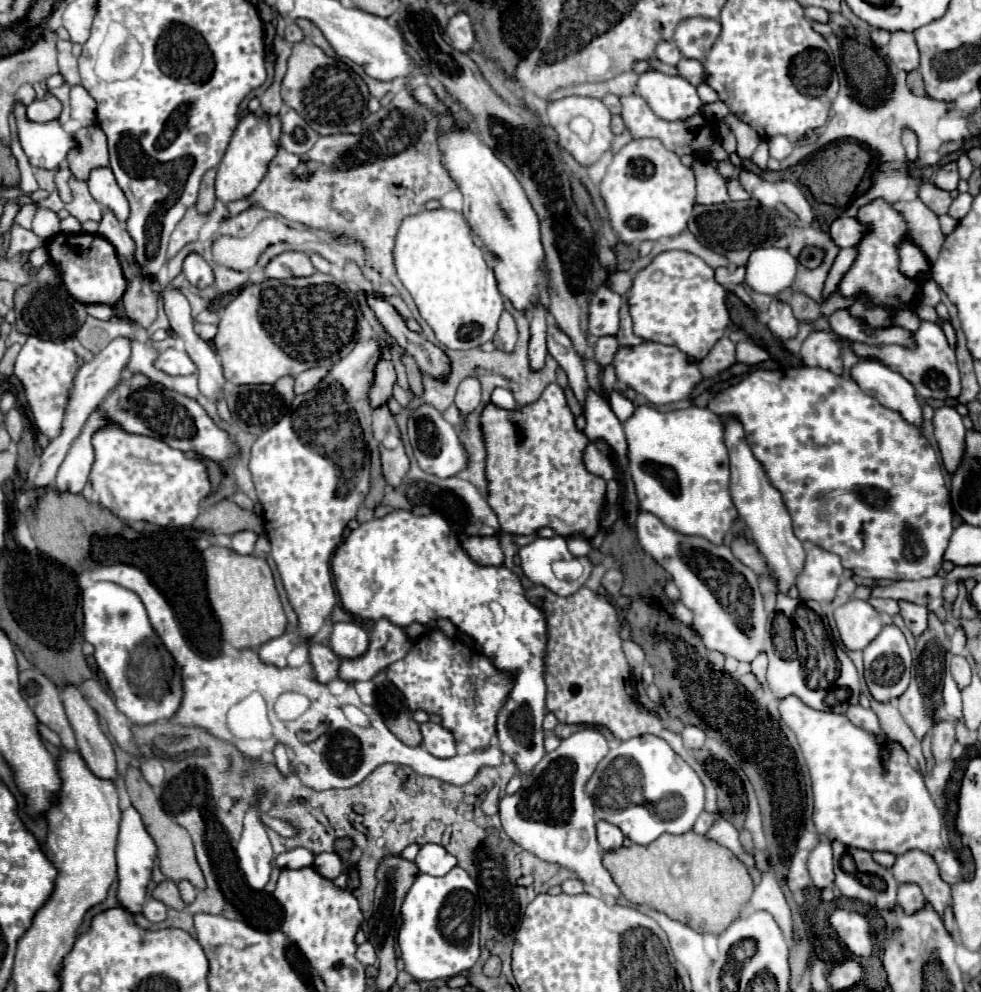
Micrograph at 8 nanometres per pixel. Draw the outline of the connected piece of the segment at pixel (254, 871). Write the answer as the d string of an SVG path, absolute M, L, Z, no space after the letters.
M250 809L244 819L244 833L236 853L248 885L256 891L262 891L270 879L274 853L260 815L254 809Z

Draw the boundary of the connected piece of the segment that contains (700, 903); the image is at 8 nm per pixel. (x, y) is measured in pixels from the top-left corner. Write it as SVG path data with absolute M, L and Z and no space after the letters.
M694 831L682 835L664 833L650 845L634 843L630 847L612 849L612 853L604 853L602 863L628 901L636 905L648 905L660 913L666 913L670 919L680 921L680 917L688 917L686 919L688 925L714 935L720 935L734 919L738 919L740 911L750 901L754 891L748 867L728 847L722 847L720 843L706 839L704 835L698 835Z

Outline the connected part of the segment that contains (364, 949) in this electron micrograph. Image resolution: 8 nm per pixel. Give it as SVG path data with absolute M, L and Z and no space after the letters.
M364 943L364 945L360 945L358 947L358 951L356 951L356 957L364 963L364 965L374 965L376 963L376 951L374 951L374 947L372 947L372 943Z

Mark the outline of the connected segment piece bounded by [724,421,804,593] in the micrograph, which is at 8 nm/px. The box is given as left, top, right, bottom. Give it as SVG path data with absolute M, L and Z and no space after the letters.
M732 421L724 427L724 441L730 453L730 493L732 501L738 509L738 515L746 521L752 539L760 551L760 555L766 559L768 569L772 571L772 577L776 579L778 591L788 593L796 585L796 577L804 569L804 549L802 541L796 539L792 533L792 519L782 503L782 495L770 485L766 471L750 451L746 443L746 435L742 429L742 423Z

